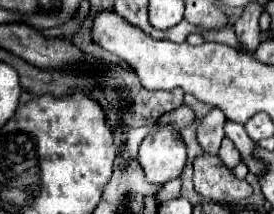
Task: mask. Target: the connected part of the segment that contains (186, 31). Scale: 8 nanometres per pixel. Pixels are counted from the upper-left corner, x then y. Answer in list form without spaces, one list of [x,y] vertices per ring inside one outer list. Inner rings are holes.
[[[147,20],[147,30],[145,32],[149,32],[153,38],[159,38],[159,40],[171,40],[171,42],[185,42],[185,38],[189,36],[189,34],[195,34],[195,32],[201,32],[201,28],[197,28],[197,26],[193,26],[193,24],[187,24],[185,20],[181,20],[177,26],[173,26],[171,30],[163,30],[163,32],[159,32],[159,30],[155,30],[155,28],[151,28],[149,26],[149,20]]]

